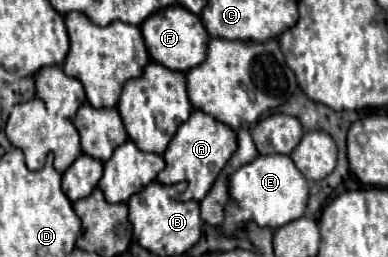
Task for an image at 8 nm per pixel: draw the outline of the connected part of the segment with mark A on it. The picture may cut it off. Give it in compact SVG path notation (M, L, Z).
M194 110L192 118L188 118L188 122L184 122L184 126L180 126L172 136L172 142L164 152L166 168L158 174L158 182L164 186L186 182L188 186L178 198L200 202L212 188L214 180L218 178L218 174L222 172L224 164L230 160L234 150L236 150L236 132L224 126L222 122L216 122L210 114Z

